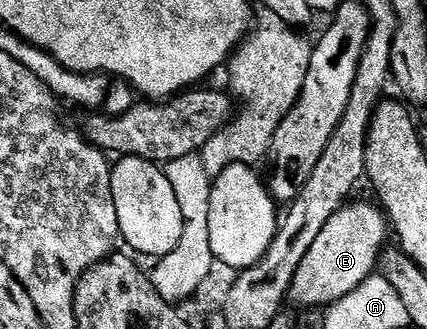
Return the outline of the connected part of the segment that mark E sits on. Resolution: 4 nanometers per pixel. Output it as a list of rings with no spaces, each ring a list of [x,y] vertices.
[[[353,200],[345,203],[334,215],[330,223],[322,227],[318,239],[306,251],[306,259],[298,263],[298,271],[288,288],[287,300],[303,311],[317,307],[327,307],[338,299],[350,295],[368,277],[377,272],[380,253],[386,247],[384,241],[390,237],[390,221],[384,216],[383,208],[367,205],[364,201]]]

